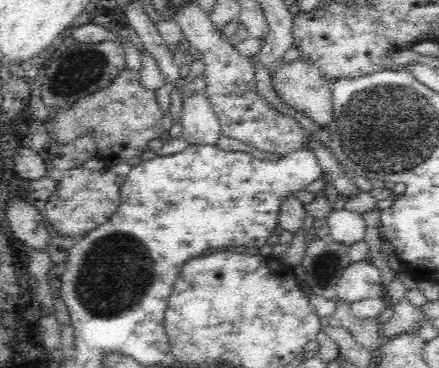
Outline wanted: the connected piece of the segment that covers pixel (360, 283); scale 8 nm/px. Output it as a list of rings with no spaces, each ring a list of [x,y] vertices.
[[[365,259],[352,263],[338,279],[335,299],[352,304],[366,298],[384,297],[381,282],[382,272],[372,262]]]

